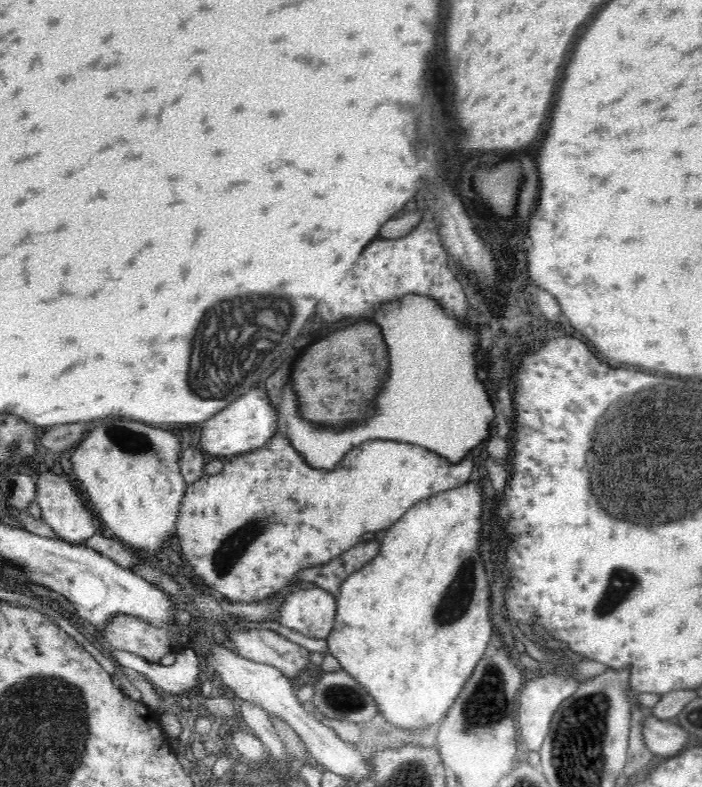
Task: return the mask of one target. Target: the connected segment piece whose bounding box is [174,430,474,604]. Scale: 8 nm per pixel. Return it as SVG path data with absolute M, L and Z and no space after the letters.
M279 430L266 446L235 455L235 458L224 464L220 474L203 474L200 480L187 485L181 509L177 514L176 528L174 530L176 532L175 536L179 540L182 559L192 568L192 572L198 578L199 584L209 586L214 592L222 594L223 598L228 602L254 604L254 602L262 602L264 598L270 598L270 596L284 591L286 586L298 580L297 575L301 572L300 570L328 564L333 558L344 554L355 544L361 542L361 538L366 532L376 533L379 530L389 529L417 502L463 485L470 478L472 472L474 472L474 460L470 456L456 464L455 462L448 462L448 460L440 458L438 454L428 452L426 448L420 448L420 446L410 446L410 444L400 444L400 442L382 442L382 440L369 441L353 448L348 454L342 456L342 460L338 462L334 470L318 470L310 466L309 463L306 466L305 458L297 450L294 450L293 446L290 446L290 441L286 437L282 437Z

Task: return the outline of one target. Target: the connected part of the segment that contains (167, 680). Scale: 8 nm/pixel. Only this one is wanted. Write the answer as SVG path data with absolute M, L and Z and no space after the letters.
M95 632L95 637L104 648L105 654L115 663L137 670L157 690L180 693L188 688L194 691L194 688L199 686L200 680L202 680L202 672L198 667L200 666L199 658L194 653L194 649L184 649L176 654L175 662L172 665L164 666L160 663L151 663L137 654L111 648L107 638L101 632Z

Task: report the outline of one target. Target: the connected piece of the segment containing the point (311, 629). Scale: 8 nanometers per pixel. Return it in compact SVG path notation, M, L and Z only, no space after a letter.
M320 587L292 590L278 608L276 620L310 638L325 639L334 626L337 598Z

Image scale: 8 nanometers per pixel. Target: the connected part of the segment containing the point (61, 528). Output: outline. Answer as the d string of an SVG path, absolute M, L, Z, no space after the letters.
M52 472L40 474L37 480L35 500L41 508L41 519L62 540L73 544L80 544L80 542L96 534L96 526L94 526L90 513L84 507L82 500L80 500L72 485L64 477L56 476Z

